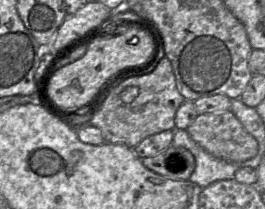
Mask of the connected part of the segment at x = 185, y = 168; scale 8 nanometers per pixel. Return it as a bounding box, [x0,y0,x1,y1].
[141,145,195,180]

